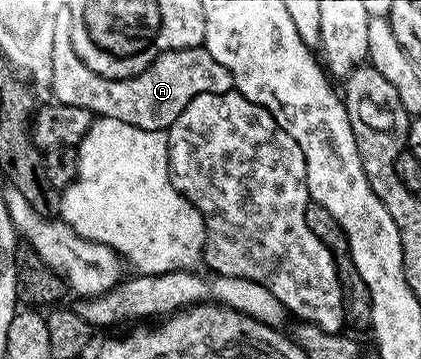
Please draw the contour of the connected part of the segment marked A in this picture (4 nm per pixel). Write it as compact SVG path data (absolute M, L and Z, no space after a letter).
M67 21L54 24L54 68L50 91L52 98L62 104L86 108L93 116L122 120L134 128L167 131L178 120L182 108L203 94L224 94L233 89L232 77L210 52L199 46L189 50L162 52L142 72L133 78L107 78L98 76L78 60L72 47L72 28Z

